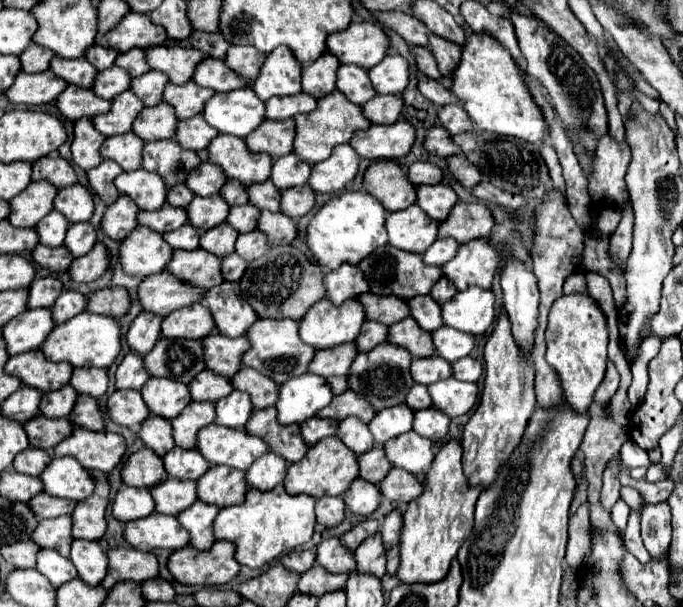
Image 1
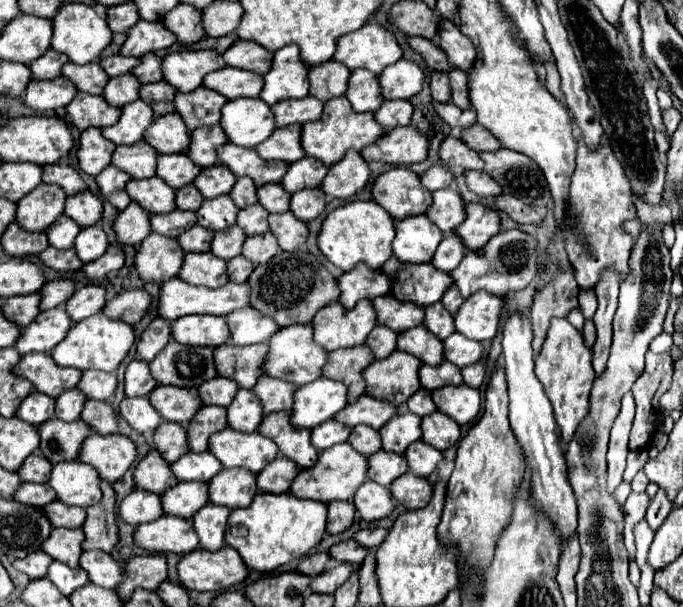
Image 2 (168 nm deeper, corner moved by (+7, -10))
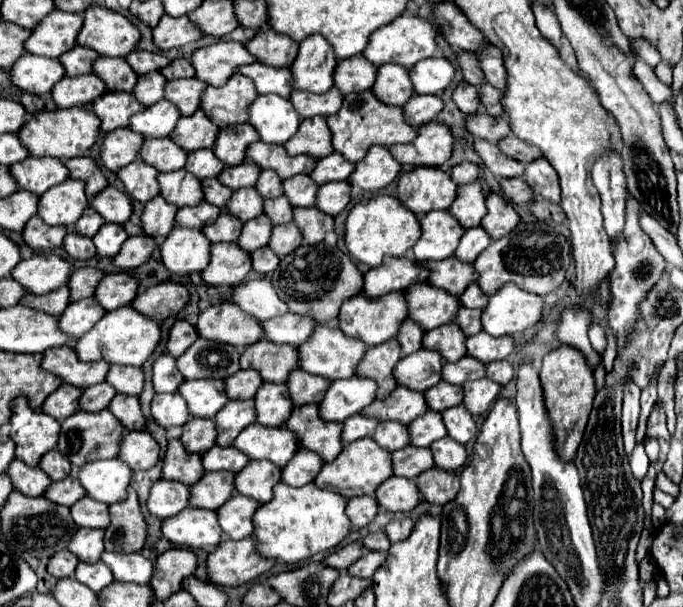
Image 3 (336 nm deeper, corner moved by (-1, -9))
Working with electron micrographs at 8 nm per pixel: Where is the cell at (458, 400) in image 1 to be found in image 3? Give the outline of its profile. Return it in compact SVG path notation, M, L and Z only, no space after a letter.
M480 379L480 381L470 381L464 385L464 405L472 415L482 415L490 409L492 401L498 397L502 391L502 385L490 381L490 379Z

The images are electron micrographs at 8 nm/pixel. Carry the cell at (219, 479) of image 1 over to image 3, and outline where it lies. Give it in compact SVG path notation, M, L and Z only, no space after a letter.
M250 461L236 475L236 491L256 499L258 503L268 503L272 499L272 487L280 483L280 467L270 461Z

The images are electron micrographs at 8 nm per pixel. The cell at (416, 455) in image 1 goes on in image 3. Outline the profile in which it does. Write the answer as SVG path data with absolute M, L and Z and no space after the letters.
M450 437L438 439L436 443L432 443L430 449L434 453L434 463L444 471L456 471L466 465L466 459L468 459L466 447Z

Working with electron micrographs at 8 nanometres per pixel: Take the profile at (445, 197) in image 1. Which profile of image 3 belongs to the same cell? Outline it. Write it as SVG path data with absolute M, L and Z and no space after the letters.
M476 181L476 183L468 183L468 185L462 185L458 189L458 197L456 201L450 205L448 209L464 229L470 229L470 227L478 227L482 217L486 215L486 195L482 191L482 185Z

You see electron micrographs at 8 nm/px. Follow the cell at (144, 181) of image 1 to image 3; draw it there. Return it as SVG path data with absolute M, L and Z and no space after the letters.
M186 169L168 171L158 175L160 181L160 195L178 205L198 205L202 203L202 181L196 175L190 175Z

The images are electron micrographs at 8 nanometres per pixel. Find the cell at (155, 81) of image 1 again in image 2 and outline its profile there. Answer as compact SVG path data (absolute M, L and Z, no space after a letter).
M164 80L140 86L140 98L146 104L150 104L150 108L154 108L156 116L174 112L174 92L176 92L176 88L172 88Z

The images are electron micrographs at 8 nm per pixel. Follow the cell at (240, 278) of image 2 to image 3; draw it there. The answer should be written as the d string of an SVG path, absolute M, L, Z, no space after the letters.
M262 247L258 251L252 251L252 265L256 273L272 273L278 267L280 259L270 251L270 247Z

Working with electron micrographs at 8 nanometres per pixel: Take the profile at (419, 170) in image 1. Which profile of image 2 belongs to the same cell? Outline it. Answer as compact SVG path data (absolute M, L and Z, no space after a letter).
M432 166L428 168L422 176L420 176L420 182L426 190L434 192L434 190L440 190L440 188L448 188L450 182L452 182L452 174L444 168L444 166Z

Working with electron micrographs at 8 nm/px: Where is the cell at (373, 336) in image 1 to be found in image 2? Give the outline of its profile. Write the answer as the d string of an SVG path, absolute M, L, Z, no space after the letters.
M376 326L374 332L370 332L370 336L366 338L366 346L374 352L376 360L382 360L396 350L396 336L398 334L394 330L386 326Z

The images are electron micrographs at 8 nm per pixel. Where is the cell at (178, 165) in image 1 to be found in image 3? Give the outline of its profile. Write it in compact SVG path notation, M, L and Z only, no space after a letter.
M202 149L202 151L192 151L188 153L188 163L186 171L194 173L198 179L206 177L218 177L226 169L226 163L222 163L212 149Z

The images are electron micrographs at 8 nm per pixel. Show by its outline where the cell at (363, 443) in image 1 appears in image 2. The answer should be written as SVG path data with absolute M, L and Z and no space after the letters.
M364 424L352 428L352 434L350 434L348 442L352 444L352 448L356 448L358 452L362 452L364 456L370 456L370 454L378 452L380 446L382 446L380 444L380 434L374 432L374 428L364 426Z

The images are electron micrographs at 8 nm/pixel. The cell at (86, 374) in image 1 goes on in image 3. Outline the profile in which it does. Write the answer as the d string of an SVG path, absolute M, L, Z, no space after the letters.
M112 365L106 381L118 391L126 395L140 395L144 387L144 371L140 367L122 367Z

